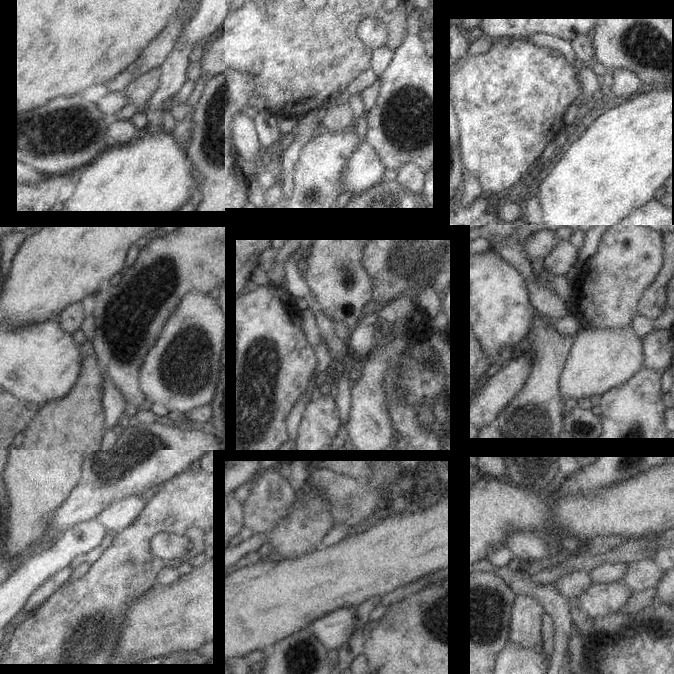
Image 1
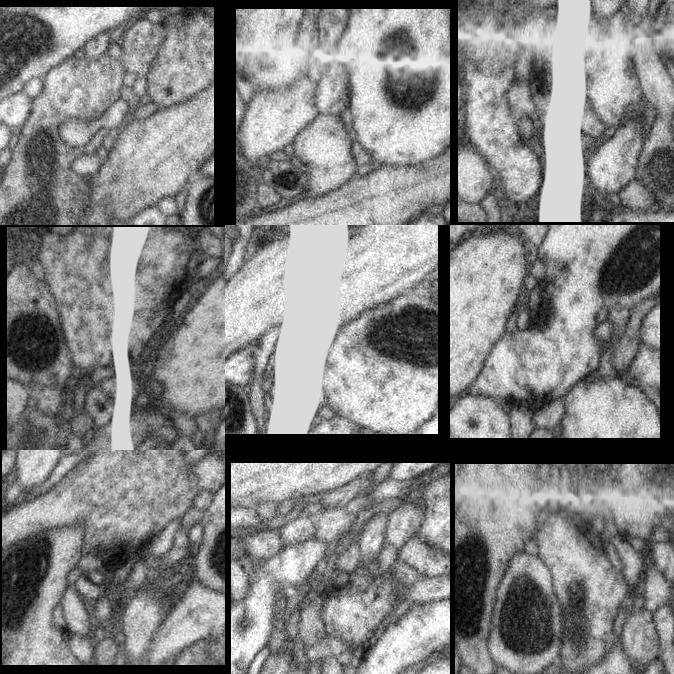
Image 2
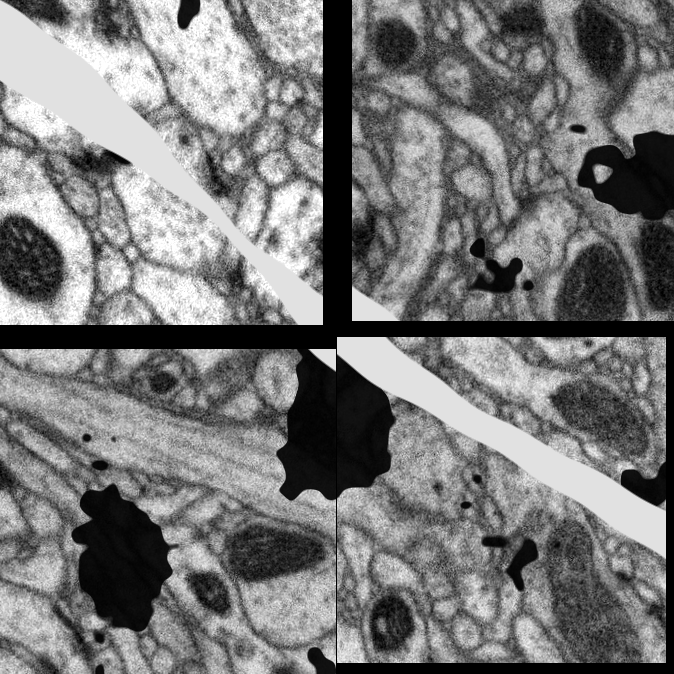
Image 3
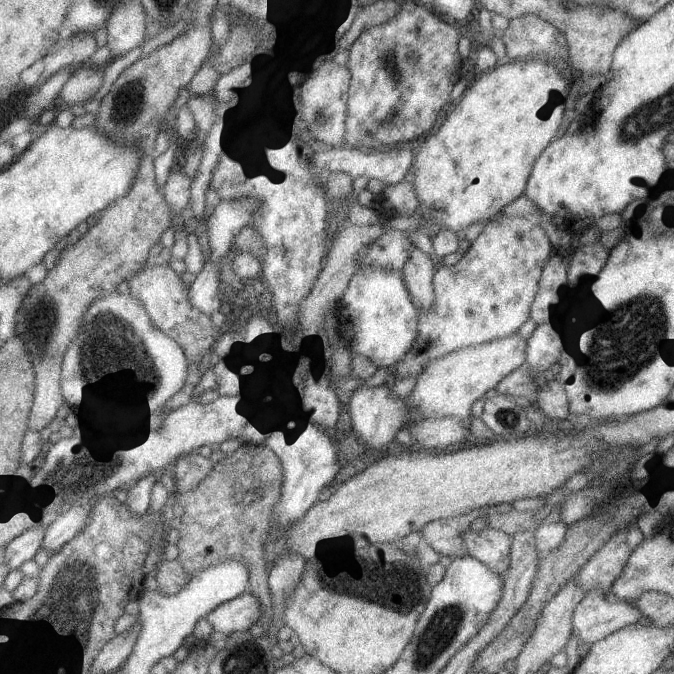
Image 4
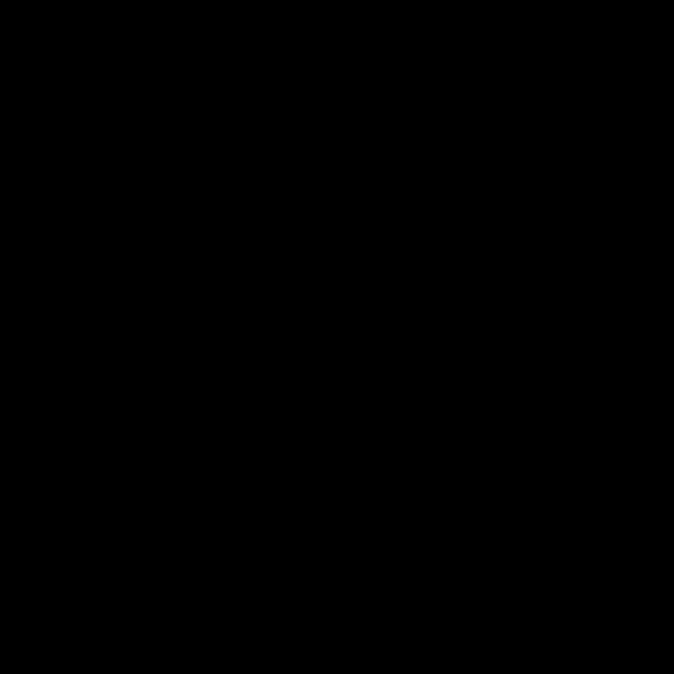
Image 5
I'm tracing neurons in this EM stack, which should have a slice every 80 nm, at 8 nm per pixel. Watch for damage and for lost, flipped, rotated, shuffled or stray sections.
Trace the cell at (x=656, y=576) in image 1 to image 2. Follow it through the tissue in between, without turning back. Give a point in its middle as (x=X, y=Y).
(x=333, y=523)

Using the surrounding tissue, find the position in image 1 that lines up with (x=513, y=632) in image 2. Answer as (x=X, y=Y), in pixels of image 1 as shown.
(x=171, y=372)

